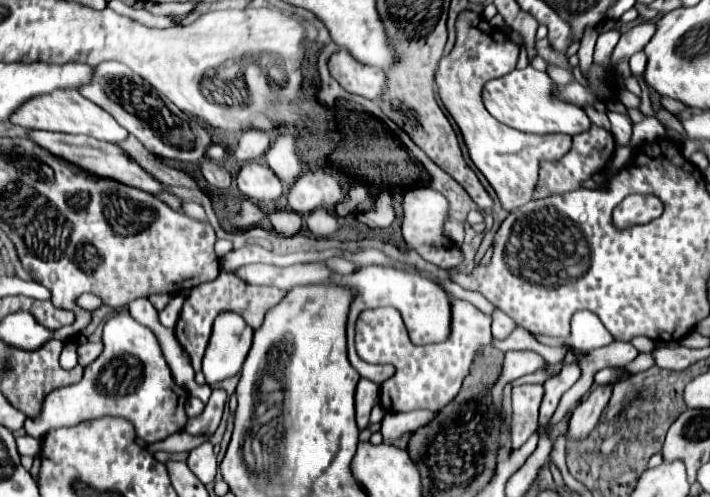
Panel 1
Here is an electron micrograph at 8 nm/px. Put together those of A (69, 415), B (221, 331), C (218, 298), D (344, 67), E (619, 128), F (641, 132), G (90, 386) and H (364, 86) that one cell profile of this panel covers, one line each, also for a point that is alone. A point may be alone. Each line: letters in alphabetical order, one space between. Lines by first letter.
A G
B
C
D H
E
F

